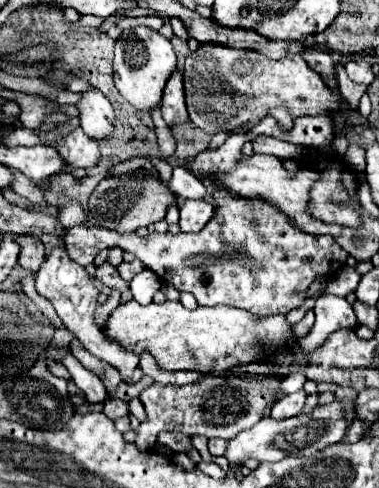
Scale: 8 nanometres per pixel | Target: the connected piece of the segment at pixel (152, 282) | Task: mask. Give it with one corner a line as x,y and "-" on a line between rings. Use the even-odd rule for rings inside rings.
144,269
141,275
137,275
131,281
131,291
133,291
133,299
137,299
141,305
151,303
153,293
161,287
161,279
150,269

